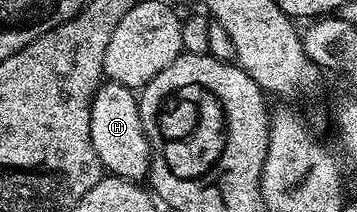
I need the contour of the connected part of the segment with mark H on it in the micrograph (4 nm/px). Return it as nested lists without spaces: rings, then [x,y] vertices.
[[[107,80],[99,85],[90,108],[90,130],[92,147],[96,147],[96,155],[107,174],[135,183],[141,182],[149,174],[150,144],[140,119],[135,90],[121,85],[119,81]]]

